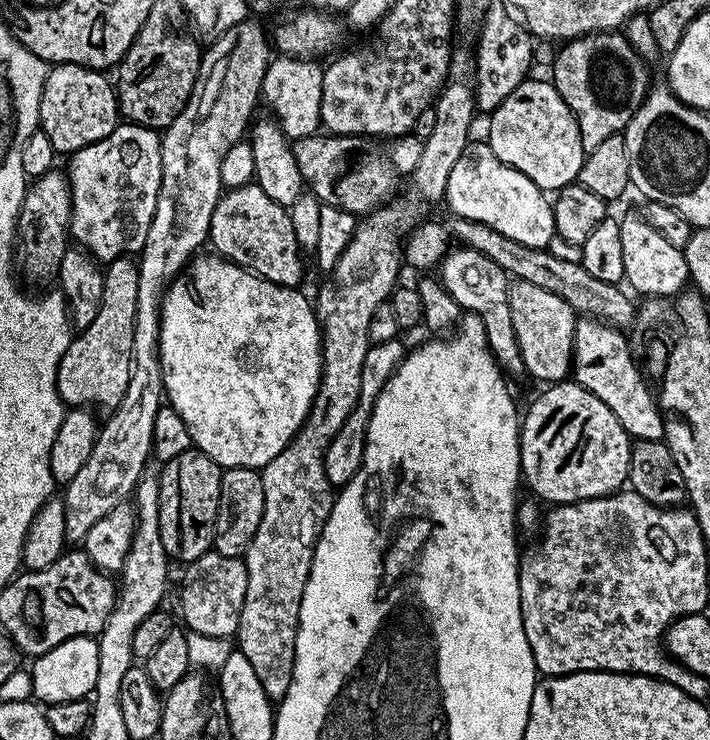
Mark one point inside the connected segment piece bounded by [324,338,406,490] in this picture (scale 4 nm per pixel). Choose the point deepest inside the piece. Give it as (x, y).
(342, 458)

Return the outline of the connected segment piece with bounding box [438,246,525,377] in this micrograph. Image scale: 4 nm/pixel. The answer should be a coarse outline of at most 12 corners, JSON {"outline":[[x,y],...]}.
{"outline":[[456,246],[438,279],[461,310],[482,318],[488,349],[523,377],[510,318],[510,277],[478,250]]}

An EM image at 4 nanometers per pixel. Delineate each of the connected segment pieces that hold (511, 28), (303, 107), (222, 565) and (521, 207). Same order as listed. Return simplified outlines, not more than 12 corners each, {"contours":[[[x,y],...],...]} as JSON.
{"contours":[[[489,7],[474,60],[479,111],[491,114],[529,79],[534,37]],[[279,55],[261,97],[290,140],[321,127],[324,68]],[[209,550],[185,568],[185,627],[233,637],[243,559]],[[468,143],[444,191],[452,216],[548,248],[553,201],[488,143]]]}

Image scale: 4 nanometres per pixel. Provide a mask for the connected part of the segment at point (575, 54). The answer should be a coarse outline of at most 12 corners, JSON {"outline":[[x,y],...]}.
{"outline":[[623,31],[569,40],[551,83],[585,153],[619,136],[650,91]]}

